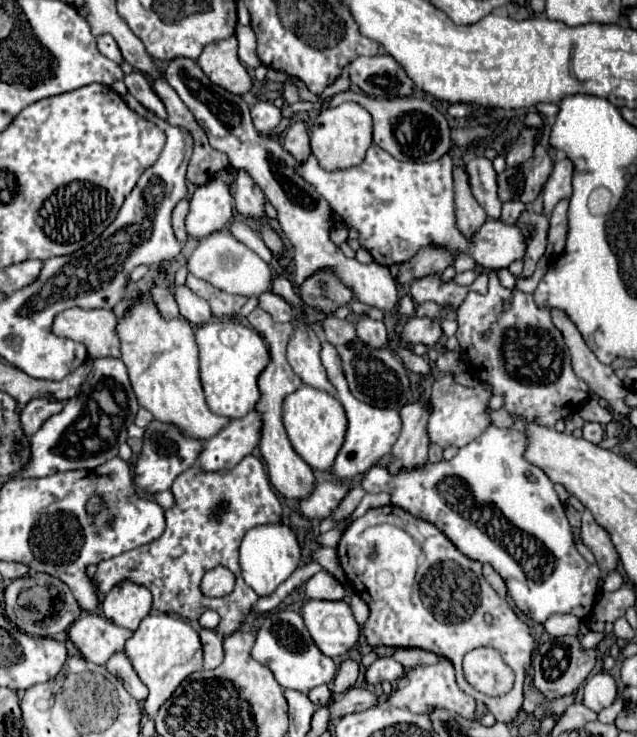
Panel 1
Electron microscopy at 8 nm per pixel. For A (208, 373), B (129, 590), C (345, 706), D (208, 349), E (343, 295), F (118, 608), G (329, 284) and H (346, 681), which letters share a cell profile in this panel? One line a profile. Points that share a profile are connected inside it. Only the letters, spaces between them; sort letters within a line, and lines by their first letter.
A D
B F
C
E G
H

